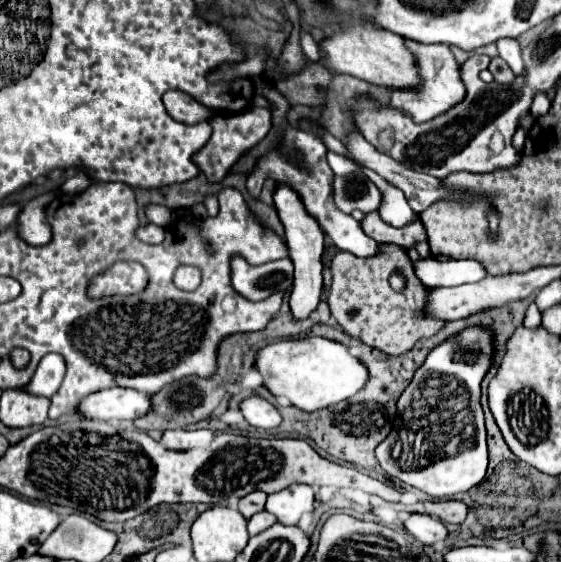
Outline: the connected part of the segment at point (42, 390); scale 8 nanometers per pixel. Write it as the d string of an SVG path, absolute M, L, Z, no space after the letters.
M49 353L41 358L31 382L21 386L19 390L27 392L27 394L37 394L37 396L51 398L59 389L65 373L64 358L59 354Z

